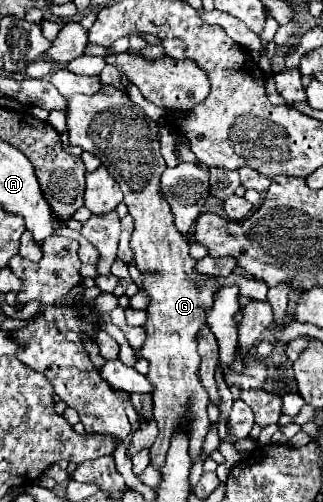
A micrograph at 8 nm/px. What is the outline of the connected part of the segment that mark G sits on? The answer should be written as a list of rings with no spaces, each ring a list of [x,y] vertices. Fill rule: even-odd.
[[[103,85],[99,93],[91,97],[69,97],[67,129],[69,141],[99,157],[111,177],[119,183],[125,195],[125,205],[135,219],[131,251],[139,271],[159,273],[143,279],[143,289],[151,295],[151,305],[147,307],[149,319],[145,323],[147,339],[137,351],[139,357],[145,357],[151,363],[147,379],[155,385],[151,395],[153,417],[159,425],[159,435],[149,449],[149,463],[155,469],[163,467],[171,437],[179,427],[187,429],[191,461],[197,463],[201,459],[203,441],[211,425],[207,417],[209,395],[199,379],[201,357],[197,353],[197,333],[207,327],[207,309],[213,305],[213,291],[219,287],[219,283],[209,275],[195,273],[195,259],[189,255],[189,243],[177,231],[171,217],[171,207],[167,205],[167,199],[163,199],[159,179],[167,165],[159,151],[159,125],[145,117],[139,107],[135,115],[135,103],[127,91],[121,91],[113,85]]]

